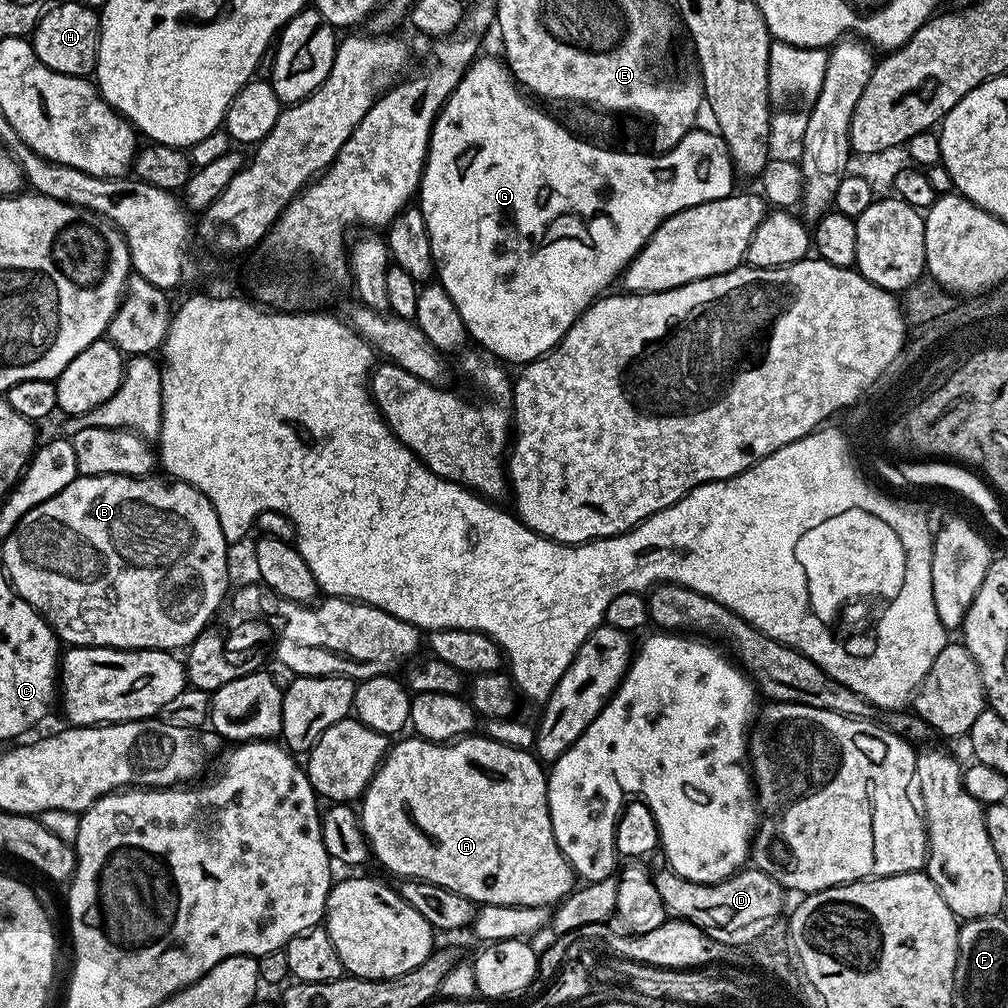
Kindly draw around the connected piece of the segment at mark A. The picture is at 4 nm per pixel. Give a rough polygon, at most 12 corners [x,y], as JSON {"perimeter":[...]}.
{"perimeter":[[397,739],[358,801],[396,878],[548,908],[578,877],[531,751]]}

